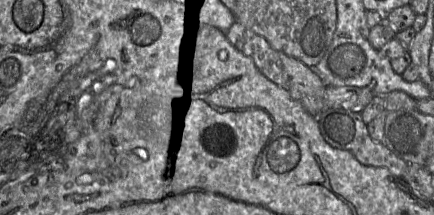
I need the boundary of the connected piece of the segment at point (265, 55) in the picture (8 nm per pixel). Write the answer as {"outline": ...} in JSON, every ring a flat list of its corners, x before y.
{"outline":[[237,21,226,32,226,37,241,53,253,59,258,70,266,78,288,91,293,99,299,101,304,109,317,119,318,114,325,108,324,94,326,85,314,68,281,51,273,49,264,37,247,29]]}

